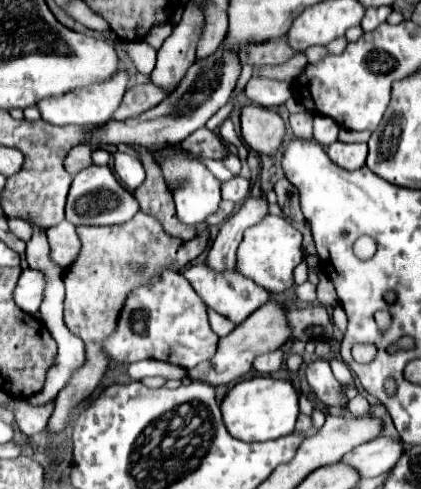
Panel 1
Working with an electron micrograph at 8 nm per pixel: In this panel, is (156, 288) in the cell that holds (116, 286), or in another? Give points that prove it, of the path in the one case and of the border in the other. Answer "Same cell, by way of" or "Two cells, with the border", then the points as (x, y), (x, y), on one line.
Two cells, with the border (106, 340), (115, 330), (124, 300), (132, 290), (135, 290), (135, 287), (151, 280), (151, 277), (158, 275), (164, 268), (182, 272)

